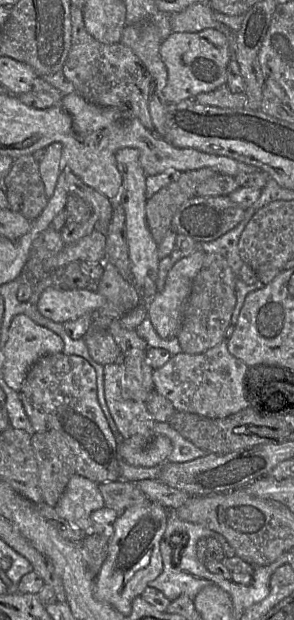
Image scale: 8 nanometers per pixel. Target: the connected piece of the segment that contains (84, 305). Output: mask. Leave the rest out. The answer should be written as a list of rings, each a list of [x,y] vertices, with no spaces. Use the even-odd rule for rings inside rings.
[[[48,286],[38,301],[38,310],[46,318],[65,323],[86,313],[95,313],[106,303],[106,298],[89,289],[57,289]]]

